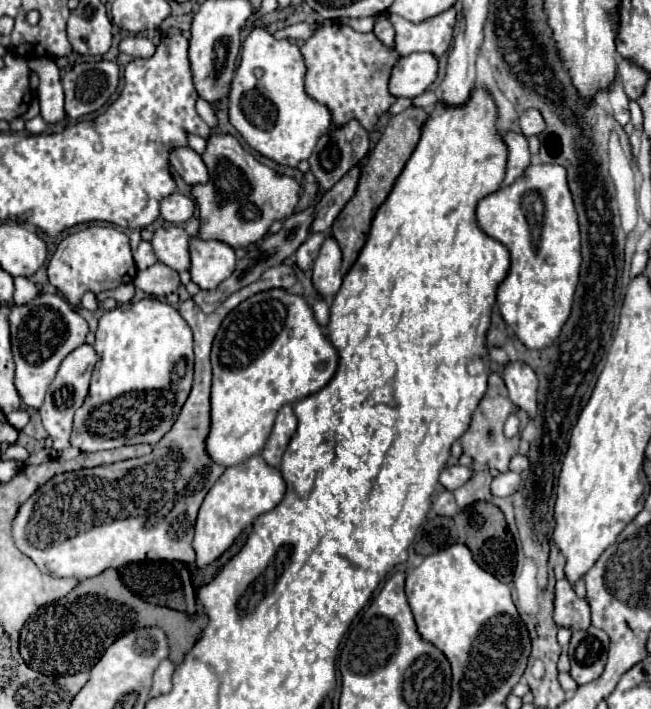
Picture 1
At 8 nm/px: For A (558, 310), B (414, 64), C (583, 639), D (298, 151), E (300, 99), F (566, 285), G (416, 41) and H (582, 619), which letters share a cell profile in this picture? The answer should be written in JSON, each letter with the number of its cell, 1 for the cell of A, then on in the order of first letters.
{"A":1,"B":2,"C":3,"D":4,"E":4,"F":1,"G":5,"H":6}

